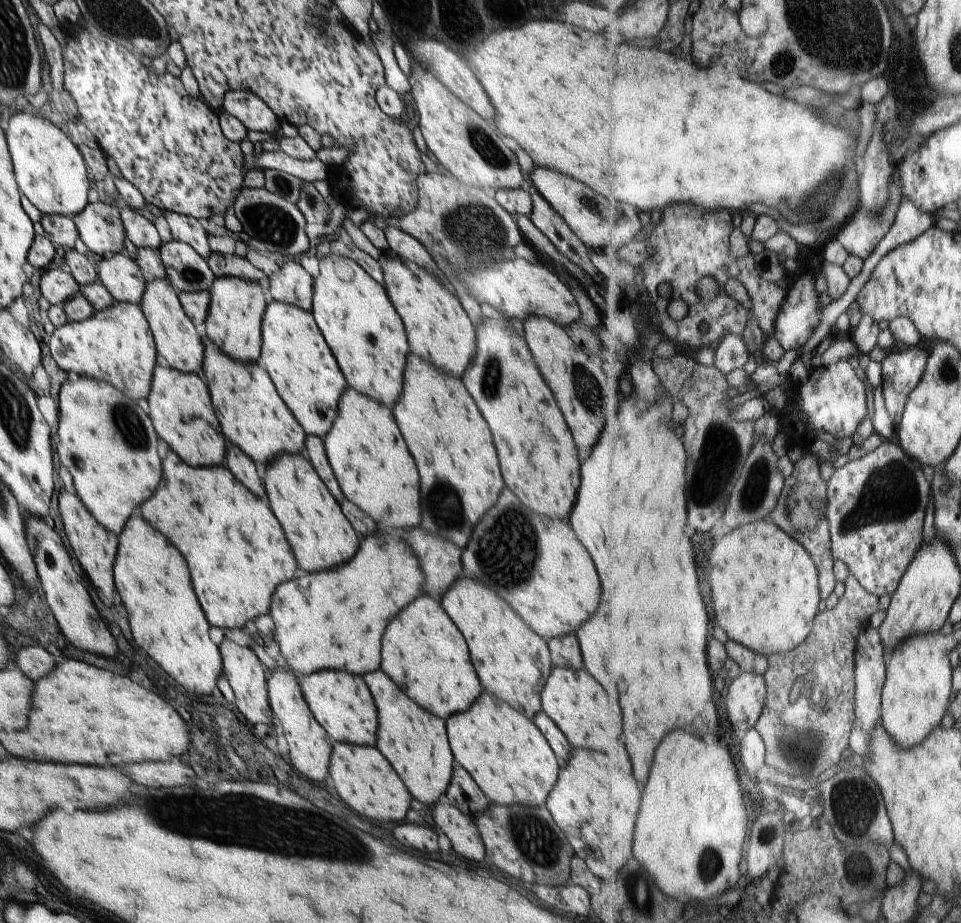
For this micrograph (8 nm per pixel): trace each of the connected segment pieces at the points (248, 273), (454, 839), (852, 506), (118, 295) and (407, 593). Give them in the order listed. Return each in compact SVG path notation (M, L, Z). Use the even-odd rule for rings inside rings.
M213 253L208 256L207 263L217 277L232 276L234 278L244 278L244 280L250 280L250 282L258 282L264 290L268 305L275 301L270 294L269 276L260 272L254 264L250 264L246 257L236 254L224 256L224 254Z
M445 800L434 805L432 818L442 832L449 836L452 848L468 860L482 862L486 856L486 849L475 820L467 814L462 814L456 806Z
M887 440L878 450L858 460L850 460L835 471L829 481L828 518L833 527L834 552L845 560L868 590L874 594L893 595L916 560L926 540L926 518L935 494L934 481L924 472L924 465L914 458L901 443Z
M116 253L110 258L103 258L96 272L97 279L115 301L139 304L146 282L132 257Z
M378 530L374 536L366 536L360 550L344 566L332 568L328 572L306 574L284 582L276 588L272 596L270 616L276 624L274 640L280 654L298 677L308 676L320 670L339 670L350 674L365 675L381 668L380 644L388 624L394 620L396 612L402 612L408 604L425 594L424 574L420 562L404 537L396 538Z

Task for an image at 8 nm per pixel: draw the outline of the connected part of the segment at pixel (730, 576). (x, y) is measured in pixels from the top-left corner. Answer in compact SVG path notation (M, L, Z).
M762 520L742 526L724 538L714 554L714 596L720 624L728 634L765 655L787 653L802 646L811 637L818 614L824 610L823 586L820 586L820 568L804 544L796 542L782 526Z

